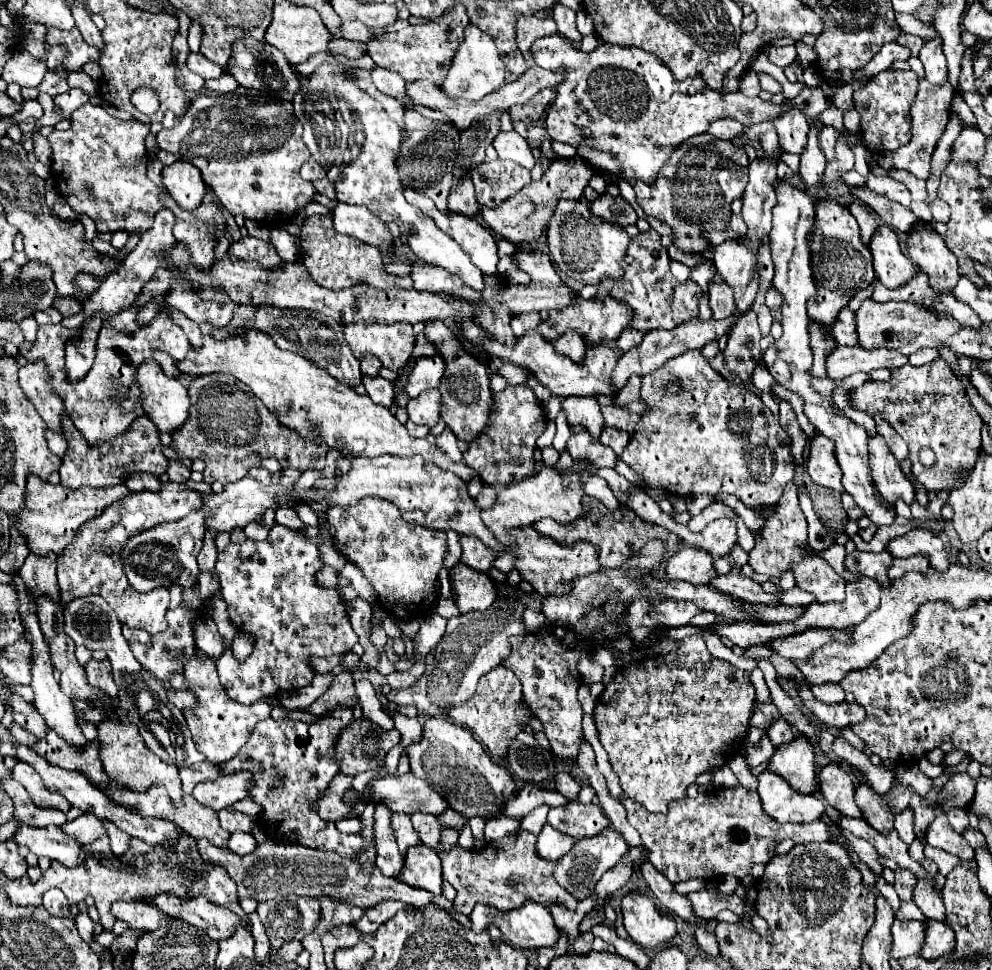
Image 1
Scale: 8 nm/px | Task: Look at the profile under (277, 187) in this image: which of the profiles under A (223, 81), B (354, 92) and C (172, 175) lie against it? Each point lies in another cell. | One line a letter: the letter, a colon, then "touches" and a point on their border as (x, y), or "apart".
A: touches (224, 93)
B: touches (302, 127)
C: touches (198, 169)

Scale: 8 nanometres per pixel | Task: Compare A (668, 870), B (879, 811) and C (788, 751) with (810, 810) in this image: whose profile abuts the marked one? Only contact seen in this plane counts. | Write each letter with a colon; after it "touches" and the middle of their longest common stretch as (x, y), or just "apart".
A: touches (774, 819)
B: apart
C: touches (788, 783)

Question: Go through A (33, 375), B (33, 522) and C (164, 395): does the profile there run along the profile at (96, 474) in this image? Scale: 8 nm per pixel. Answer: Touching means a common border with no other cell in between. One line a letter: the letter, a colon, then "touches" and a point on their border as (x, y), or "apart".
A: touches (60, 422)
B: touches (90, 486)
C: touches (152, 421)

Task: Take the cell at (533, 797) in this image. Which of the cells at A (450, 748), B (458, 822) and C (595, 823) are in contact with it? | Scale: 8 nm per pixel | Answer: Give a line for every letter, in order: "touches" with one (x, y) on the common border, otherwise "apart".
A: touches (510, 800)
B: apart
C: touches (559, 805)

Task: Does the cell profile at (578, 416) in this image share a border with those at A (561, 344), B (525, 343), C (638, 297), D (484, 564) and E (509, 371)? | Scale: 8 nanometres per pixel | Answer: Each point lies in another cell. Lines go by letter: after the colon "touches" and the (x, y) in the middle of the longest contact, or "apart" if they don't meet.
A: apart
B: touches (578, 395)
C: apart
D: apart
E: apart

